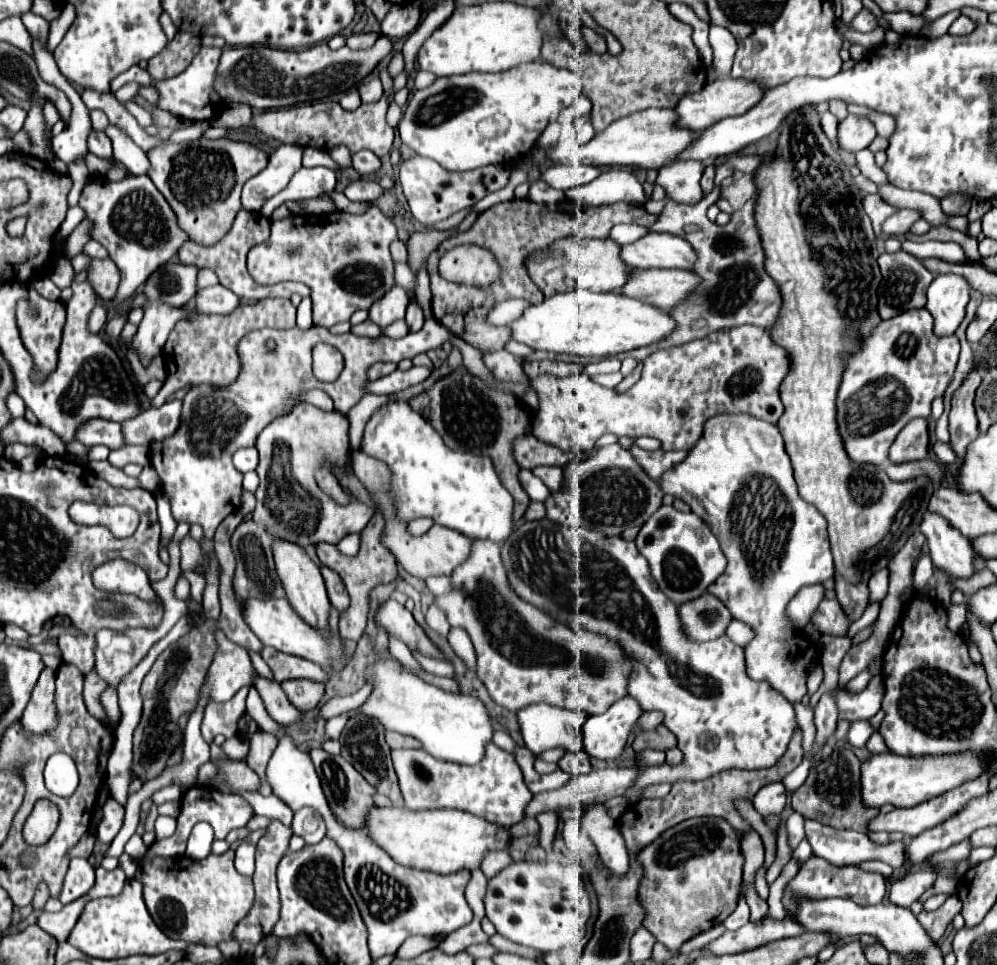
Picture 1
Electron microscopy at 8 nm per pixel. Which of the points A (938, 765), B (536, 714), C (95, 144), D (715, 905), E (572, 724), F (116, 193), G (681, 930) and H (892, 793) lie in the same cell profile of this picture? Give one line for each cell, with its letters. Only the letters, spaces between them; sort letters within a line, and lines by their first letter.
A H
B E
C
D G
F

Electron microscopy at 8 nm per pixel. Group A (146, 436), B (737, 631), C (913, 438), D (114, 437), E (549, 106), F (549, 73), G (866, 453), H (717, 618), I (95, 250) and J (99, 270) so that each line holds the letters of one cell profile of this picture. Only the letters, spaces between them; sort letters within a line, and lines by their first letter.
A
B
C
D
E F
G
H
I
J

